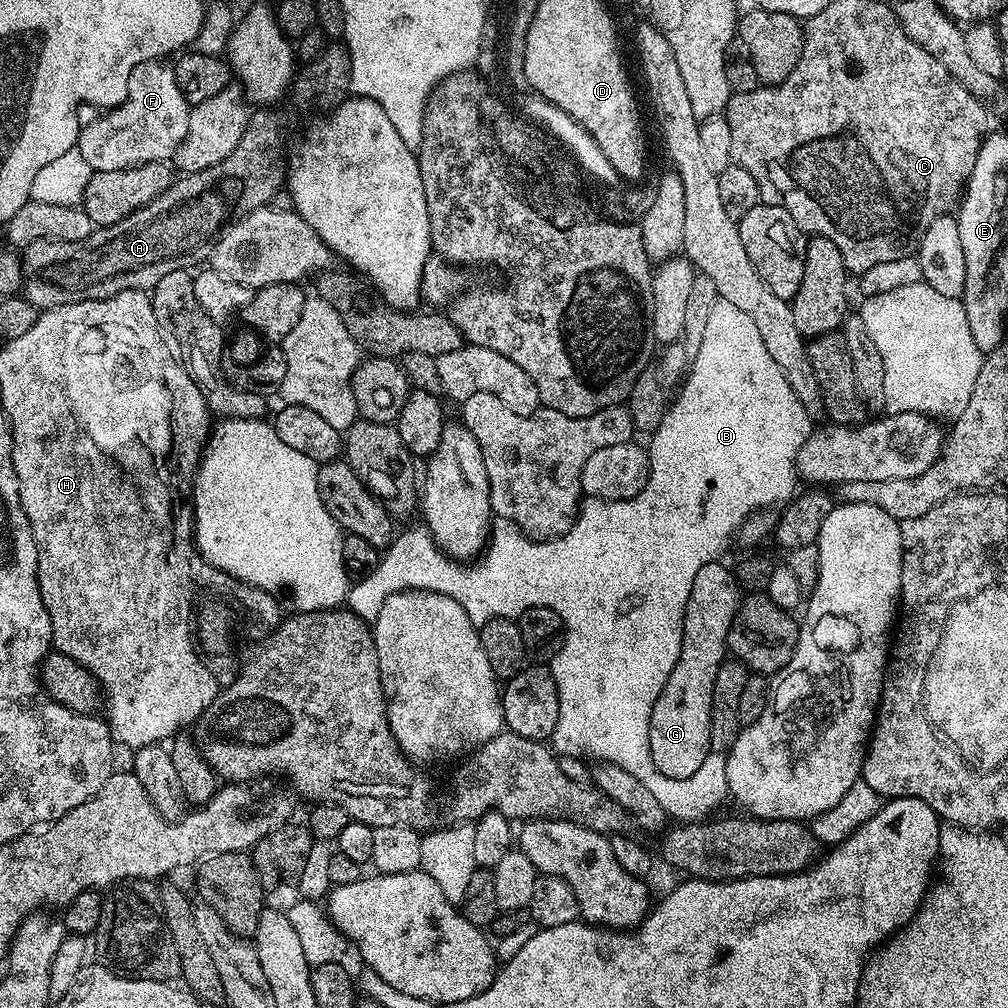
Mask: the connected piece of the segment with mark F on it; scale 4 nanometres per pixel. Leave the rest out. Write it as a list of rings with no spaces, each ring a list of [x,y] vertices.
[[[160,60],[130,70],[128,93],[120,105],[80,129],[78,147],[92,172],[126,170],[146,162],[171,161],[190,130],[192,109],[176,81],[175,67]]]

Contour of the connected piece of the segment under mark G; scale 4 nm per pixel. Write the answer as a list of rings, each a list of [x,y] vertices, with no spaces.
[[[724,562],[707,564],[702,566],[702,570],[698,570],[698,575],[694,578],[694,586],[690,590],[690,598],[686,602],[682,654],[678,658],[666,686],[662,686],[662,694],[658,694],[658,702],[654,702],[654,710],[650,718],[650,754],[654,758],[654,766],[658,766],[658,770],[662,770],[662,774],[666,774],[670,778],[693,779],[710,759],[714,678],[718,674],[720,665],[726,659],[728,631],[734,622],[736,609],[740,607],[741,599],[742,589],[736,583],[733,569],[727,568]]]

